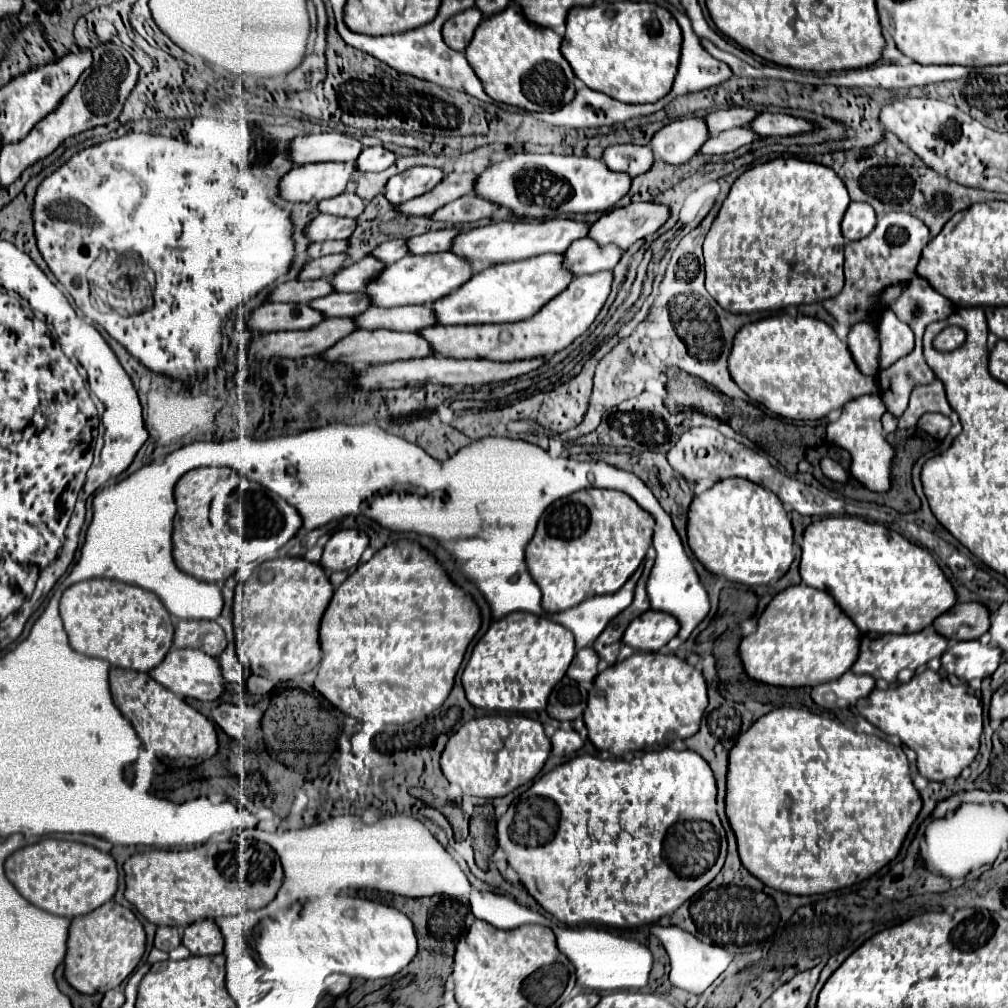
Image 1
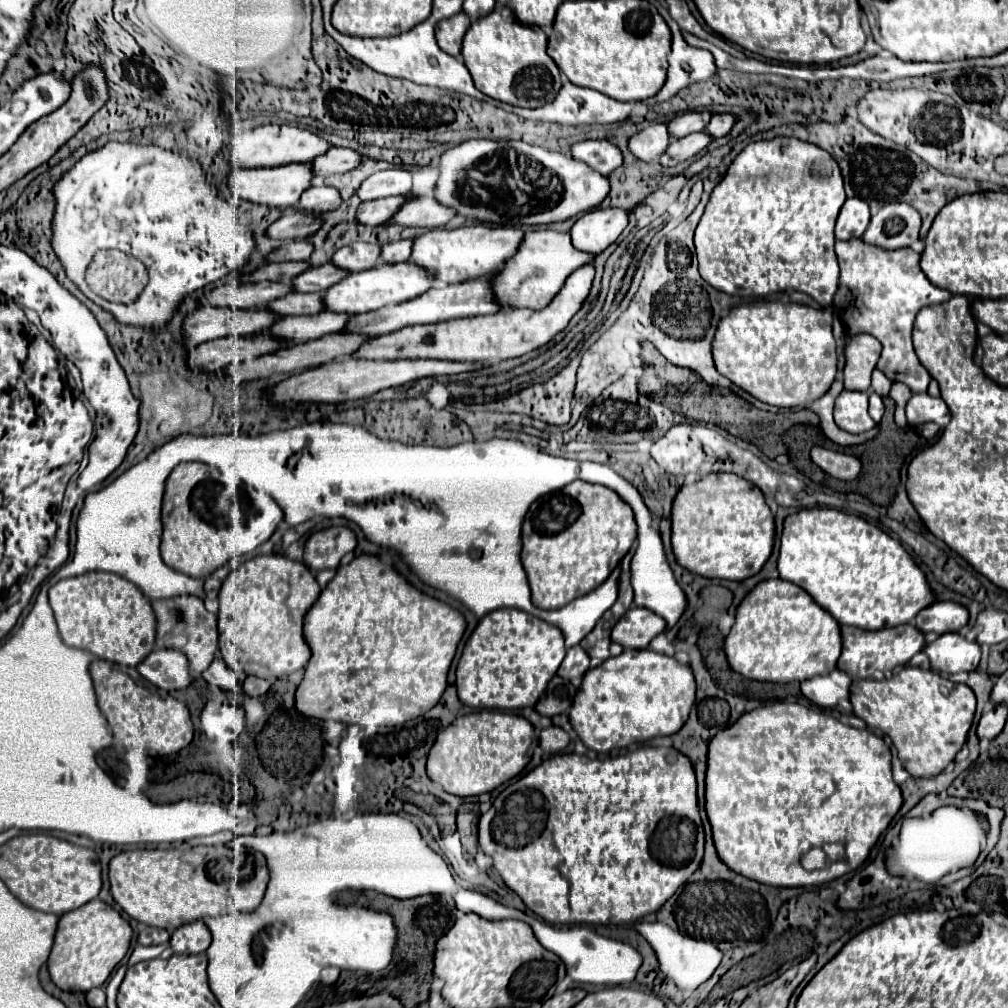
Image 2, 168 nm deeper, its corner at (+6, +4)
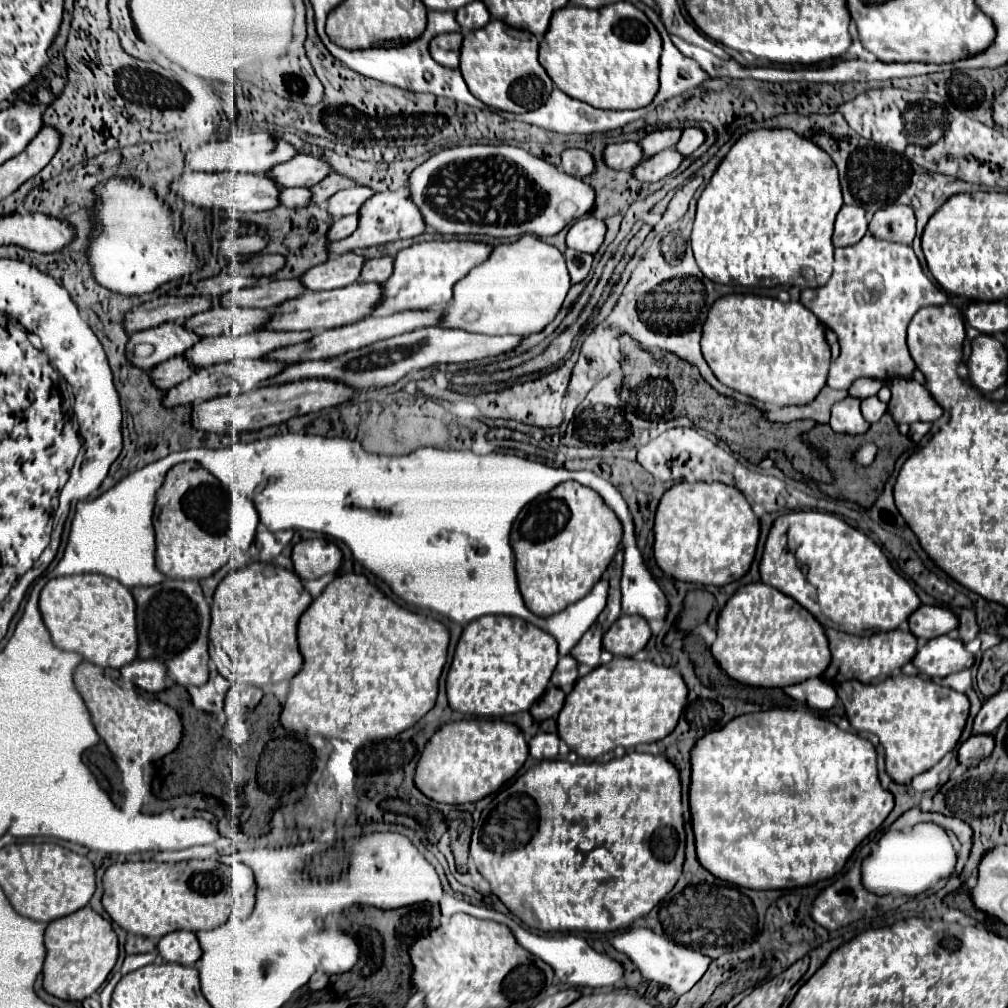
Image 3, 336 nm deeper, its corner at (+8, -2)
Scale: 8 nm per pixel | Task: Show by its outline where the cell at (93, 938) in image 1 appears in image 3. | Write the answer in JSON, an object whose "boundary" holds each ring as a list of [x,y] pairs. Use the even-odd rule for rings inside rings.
{"boundary":[[[89,905],[67,917],[55,919],[45,931],[47,957],[43,963],[43,987],[59,999],[83,1001],[91,997],[107,979],[119,957],[119,941],[111,923]]]}

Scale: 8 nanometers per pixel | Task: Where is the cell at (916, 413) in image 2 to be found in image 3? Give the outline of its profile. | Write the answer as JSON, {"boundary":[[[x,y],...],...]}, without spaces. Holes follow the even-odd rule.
{"boundary":[[[895,379],[889,383],[889,387],[893,393],[889,413],[897,423],[933,423],[943,415],[941,405],[937,405],[931,393],[915,379]]]}

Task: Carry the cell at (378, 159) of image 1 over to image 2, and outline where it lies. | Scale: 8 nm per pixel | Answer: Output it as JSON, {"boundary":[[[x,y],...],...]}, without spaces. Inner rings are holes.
{"boundary":[[[331,147],[323,155],[317,155],[311,161],[311,173],[319,179],[335,175],[335,173],[345,173],[353,169],[359,163],[359,153],[343,147]]]}

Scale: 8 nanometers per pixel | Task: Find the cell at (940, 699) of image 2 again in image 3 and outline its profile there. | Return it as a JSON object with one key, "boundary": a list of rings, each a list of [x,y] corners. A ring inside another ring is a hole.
{"boundary":[[[897,673],[879,685],[845,681],[837,685],[837,695],[845,705],[851,727],[879,737],[879,743],[885,747],[887,773],[895,783],[911,783],[915,775],[929,771],[953,751],[969,715],[965,693],[953,691],[933,679],[919,679],[919,675]]]}

